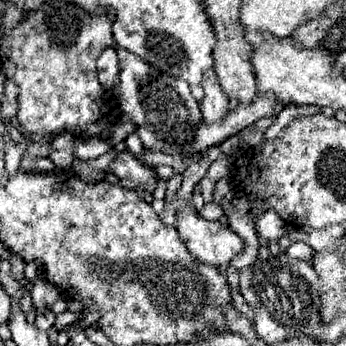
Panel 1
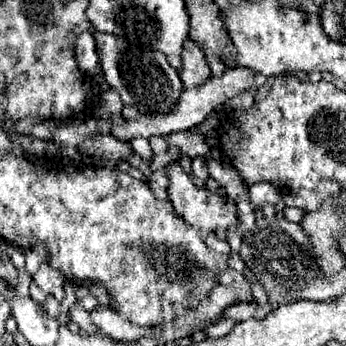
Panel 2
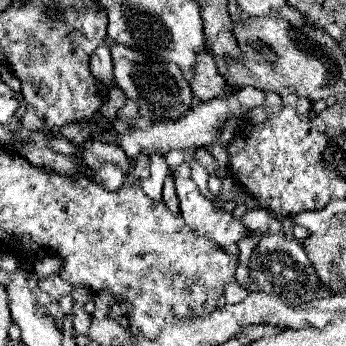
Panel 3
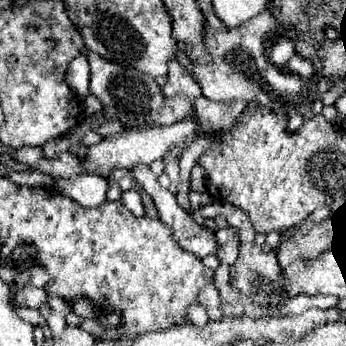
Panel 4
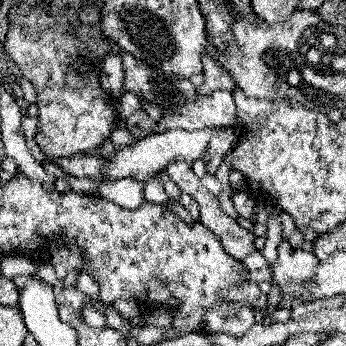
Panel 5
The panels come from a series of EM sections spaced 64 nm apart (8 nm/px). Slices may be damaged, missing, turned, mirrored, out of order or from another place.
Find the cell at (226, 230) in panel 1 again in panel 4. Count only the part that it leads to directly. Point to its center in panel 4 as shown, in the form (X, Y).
(201, 241)

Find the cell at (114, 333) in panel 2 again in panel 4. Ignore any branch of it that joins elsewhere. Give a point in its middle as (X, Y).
(75, 344)

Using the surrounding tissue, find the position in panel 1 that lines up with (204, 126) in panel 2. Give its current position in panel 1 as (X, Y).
(215, 154)

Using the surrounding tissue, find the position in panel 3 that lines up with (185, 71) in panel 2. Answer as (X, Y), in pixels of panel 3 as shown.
(202, 87)

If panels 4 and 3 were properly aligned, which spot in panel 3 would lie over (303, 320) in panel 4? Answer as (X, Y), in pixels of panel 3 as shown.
(324, 308)

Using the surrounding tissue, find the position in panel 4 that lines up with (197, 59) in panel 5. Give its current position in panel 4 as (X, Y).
(159, 58)

